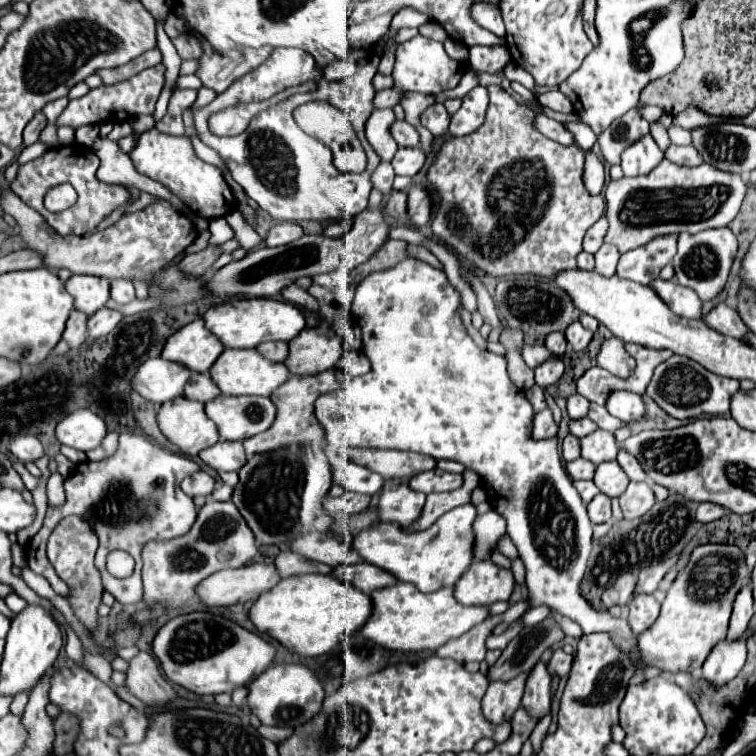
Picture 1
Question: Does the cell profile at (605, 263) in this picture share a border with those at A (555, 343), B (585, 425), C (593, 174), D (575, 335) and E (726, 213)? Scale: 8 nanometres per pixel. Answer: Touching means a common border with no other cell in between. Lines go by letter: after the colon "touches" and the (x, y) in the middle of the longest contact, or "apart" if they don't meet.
A: apart
B: apart
C: apart
D: apart
E: touches (614, 246)

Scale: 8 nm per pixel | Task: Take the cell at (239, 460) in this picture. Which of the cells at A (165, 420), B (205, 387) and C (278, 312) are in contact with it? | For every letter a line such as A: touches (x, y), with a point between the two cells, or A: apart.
A: touches (209, 446)
B: apart
C: apart

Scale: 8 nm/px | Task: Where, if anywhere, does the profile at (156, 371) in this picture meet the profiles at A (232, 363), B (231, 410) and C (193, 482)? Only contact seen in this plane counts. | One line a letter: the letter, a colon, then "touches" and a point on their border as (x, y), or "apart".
A: apart
B: apart
C: apart

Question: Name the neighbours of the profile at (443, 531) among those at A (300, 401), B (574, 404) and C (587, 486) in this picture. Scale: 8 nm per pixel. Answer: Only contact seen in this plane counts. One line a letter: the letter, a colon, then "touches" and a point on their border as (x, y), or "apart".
A: apart
B: apart
C: apart

